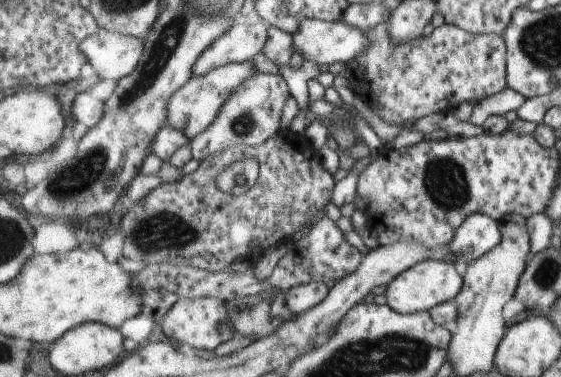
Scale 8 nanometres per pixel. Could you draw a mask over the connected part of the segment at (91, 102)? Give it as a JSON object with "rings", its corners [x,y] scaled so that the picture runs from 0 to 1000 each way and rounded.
{"rings":[[[157,241],[141,247],[134,257],[128,281],[127,308],[134,318],[132,353],[135,363],[182,321],[187,271],[178,268]]]}

